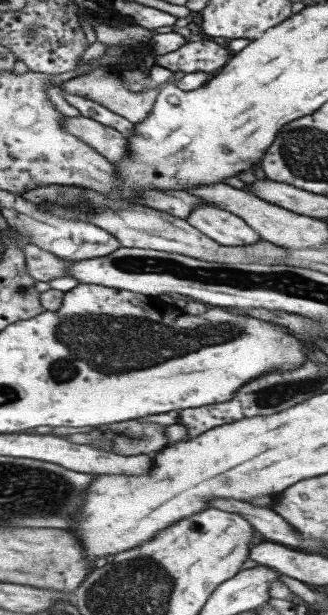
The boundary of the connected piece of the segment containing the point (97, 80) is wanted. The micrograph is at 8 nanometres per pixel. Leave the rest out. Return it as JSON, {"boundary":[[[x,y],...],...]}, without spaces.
{"boundary":[[[96,68],[96,70],[82,74],[81,76],[61,77],[59,82],[61,88],[67,93],[80,95],[96,101],[100,105],[110,109],[110,111],[124,116],[133,124],[140,123],[140,121],[146,119],[146,116],[150,114],[150,110],[152,110],[152,106],[154,106],[154,102],[156,101],[156,96],[158,96],[158,91],[152,91],[150,81],[148,81],[148,89],[146,91],[138,91],[138,93],[128,91],[124,87],[124,83],[118,79],[118,76],[118,73],[108,70],[108,68]]]}

